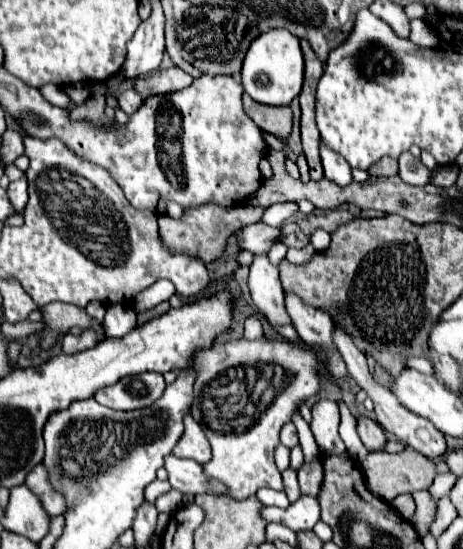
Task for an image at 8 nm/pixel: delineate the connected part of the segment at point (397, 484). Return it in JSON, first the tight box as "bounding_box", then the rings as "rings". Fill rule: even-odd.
{"bounding_box":[360,447,436,503],"rings":[[[406,447],[402,453],[396,453],[396,455],[388,455],[388,453],[380,453],[380,451],[370,453],[360,465],[368,491],[372,491],[378,499],[384,499],[386,503],[390,503],[400,493],[416,491],[416,487],[428,489],[434,479],[434,467],[436,467],[434,461],[422,457],[412,447]]]}

